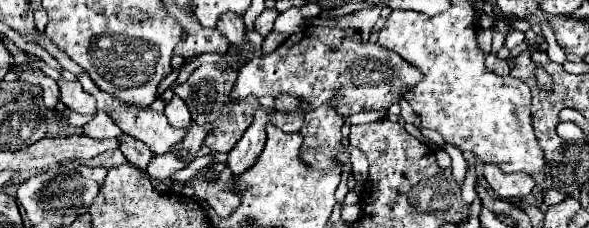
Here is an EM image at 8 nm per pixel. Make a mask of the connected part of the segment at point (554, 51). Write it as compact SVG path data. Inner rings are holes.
M544 23L544 25L542 25L542 33L544 33L546 41L548 41L548 57L550 57L550 61L564 63L564 61L566 61L566 53L564 53L564 51L562 51L562 47L556 43L556 37L554 37L552 27L550 27L548 23Z

